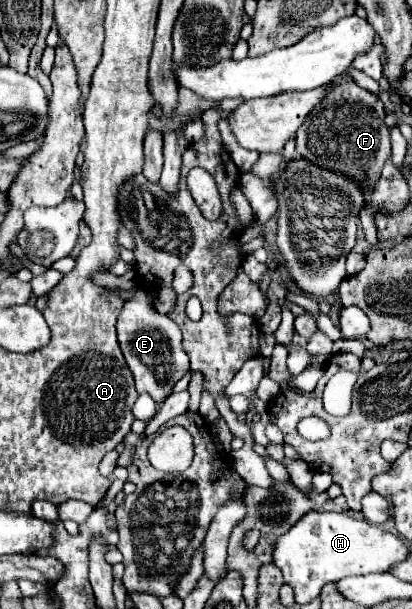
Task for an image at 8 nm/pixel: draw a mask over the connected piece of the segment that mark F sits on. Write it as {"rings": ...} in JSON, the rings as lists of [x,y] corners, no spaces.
{"rings":[[[343,74],[331,82],[327,96],[301,124],[297,132],[297,154],[329,170],[353,176],[361,184],[367,184],[371,192],[381,176],[383,164],[391,158],[389,128],[383,124],[383,116],[385,106],[379,96],[357,86],[349,74]]]}

